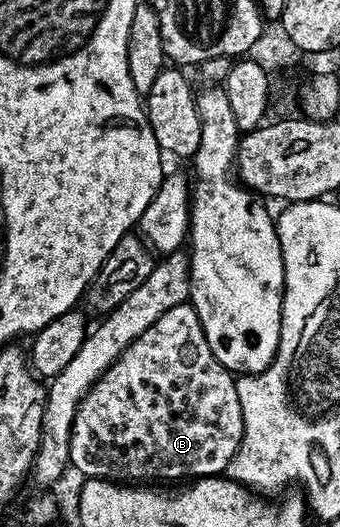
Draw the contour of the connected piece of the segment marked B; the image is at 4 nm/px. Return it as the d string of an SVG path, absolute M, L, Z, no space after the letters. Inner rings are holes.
M184 304L177 308L169 308L169 312L165 312L165 316L161 316L161 320L157 320L157 324L145 328L145 332L141 332L141 336L137 336L137 340L133 340L133 344L129 344L129 348L125 348L125 352L121 352L118 360L97 379L95 387L83 398L83 403L79 405L79 411L73 420L73 432L69 440L69 456L71 457L70 463L81 468L86 479L105 478L120 484L126 483L128 480L155 480L151 478L187 478L183 480L191 480L196 476L222 475L233 460L242 439L241 400L237 400L237 388L232 371L226 370L217 360L217 356L213 356L213 352L209 348L209 340L201 328L201 320L197 316L194 306Z

